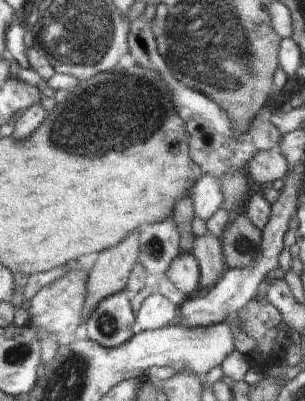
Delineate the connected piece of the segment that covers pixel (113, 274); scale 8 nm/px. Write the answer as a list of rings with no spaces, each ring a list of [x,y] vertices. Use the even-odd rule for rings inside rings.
[[[137,232],[128,235],[117,246],[98,253],[89,264],[86,298],[82,308],[83,321],[104,298],[127,288],[128,276],[136,265]]]

